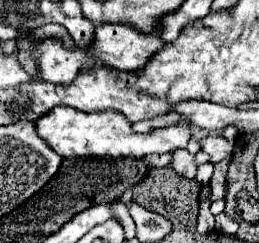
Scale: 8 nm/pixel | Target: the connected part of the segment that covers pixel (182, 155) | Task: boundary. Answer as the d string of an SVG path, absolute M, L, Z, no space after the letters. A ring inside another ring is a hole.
M175 150L173 152L173 162L171 166L175 168L177 174L185 176L185 178L195 178L197 174L197 162L195 162L195 156L189 154L187 150Z

